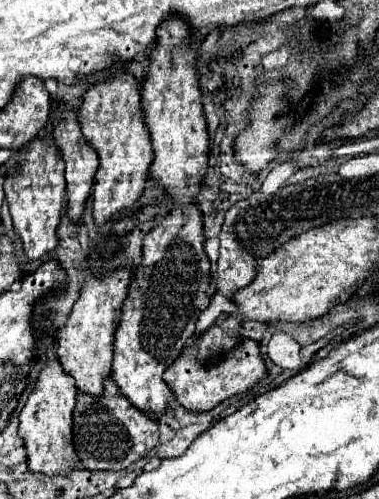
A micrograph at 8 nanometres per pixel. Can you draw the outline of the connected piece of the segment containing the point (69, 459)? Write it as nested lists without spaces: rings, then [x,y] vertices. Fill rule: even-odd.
[[[45,337],[43,345],[47,349],[49,361],[43,367],[37,379],[37,387],[29,395],[27,405],[19,415],[19,435],[25,441],[29,469],[33,473],[45,473],[53,477],[53,475],[67,475],[73,469],[81,467],[79,455],[75,453],[73,447],[73,409],[75,409],[77,387],[75,387],[75,379],[71,379],[71,375],[67,375],[61,369],[61,363],[53,353],[53,339]]]

